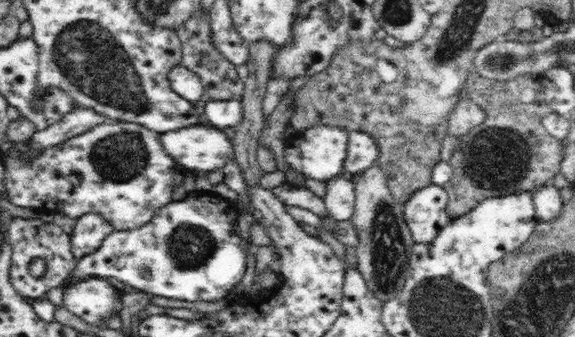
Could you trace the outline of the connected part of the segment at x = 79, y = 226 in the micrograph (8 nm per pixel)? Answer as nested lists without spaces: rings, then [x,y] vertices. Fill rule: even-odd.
[[[99,214],[81,215],[70,234],[71,252],[76,259],[89,255],[100,247],[105,237],[115,231]]]

